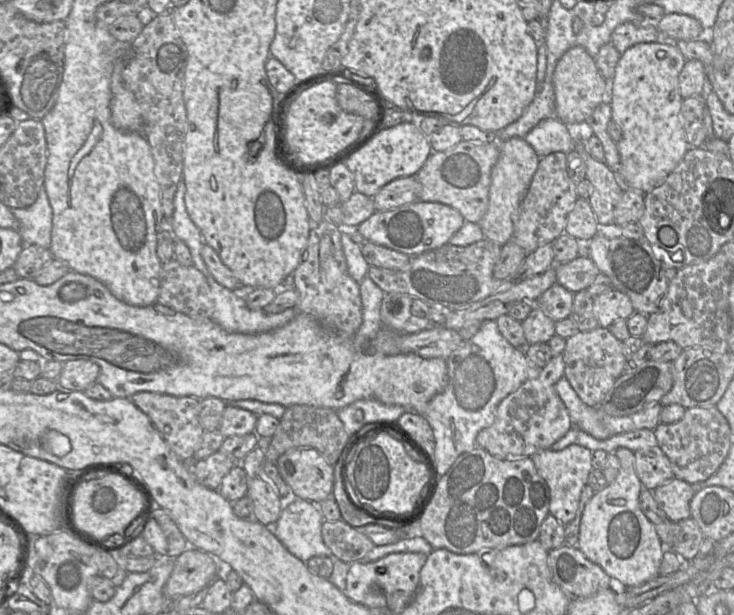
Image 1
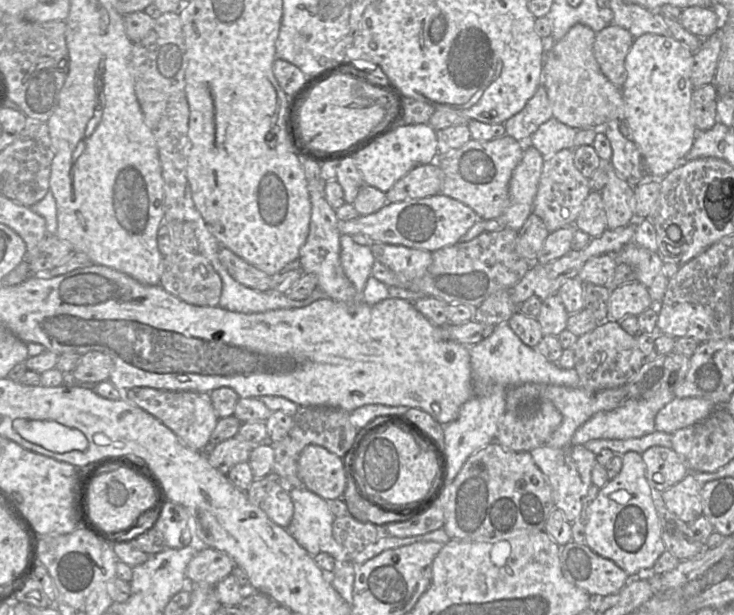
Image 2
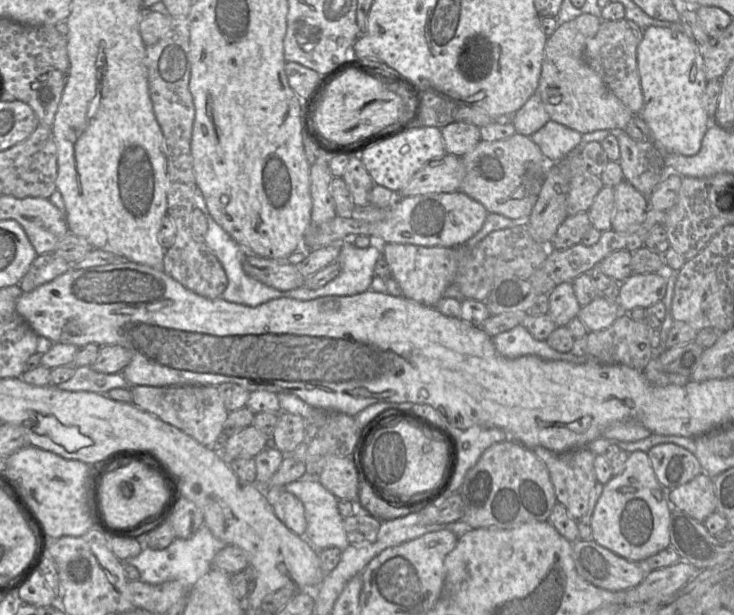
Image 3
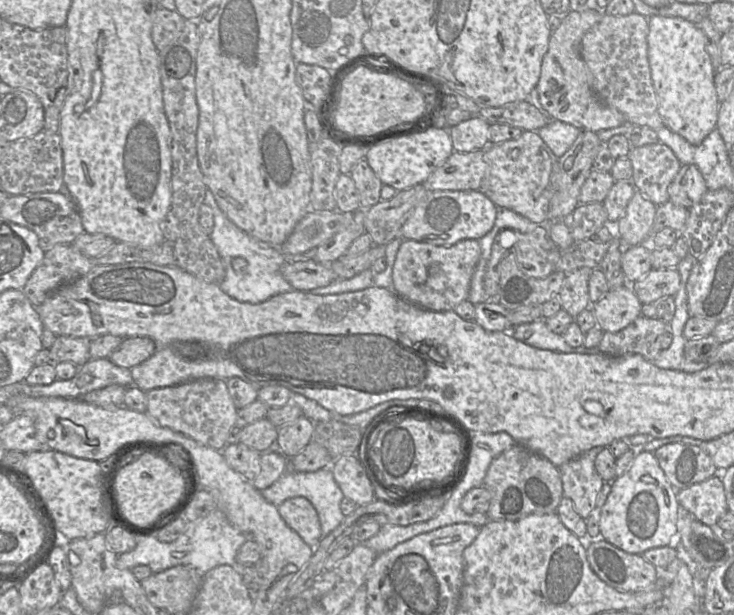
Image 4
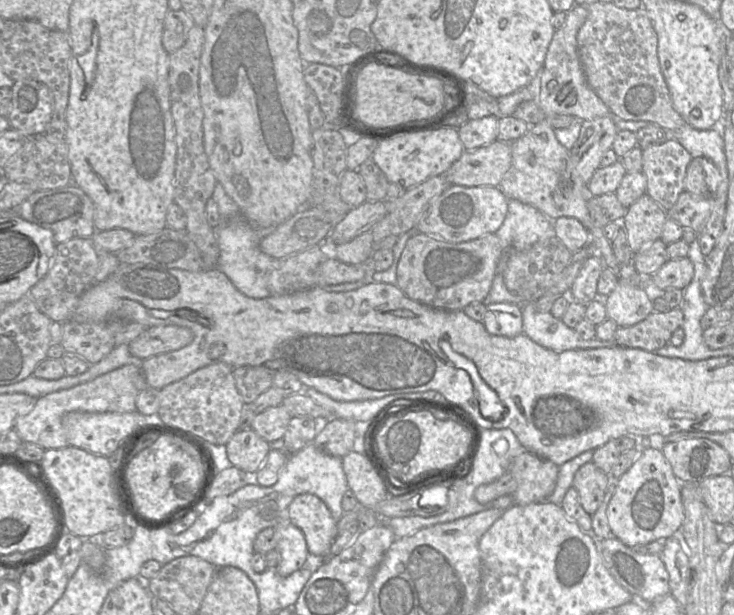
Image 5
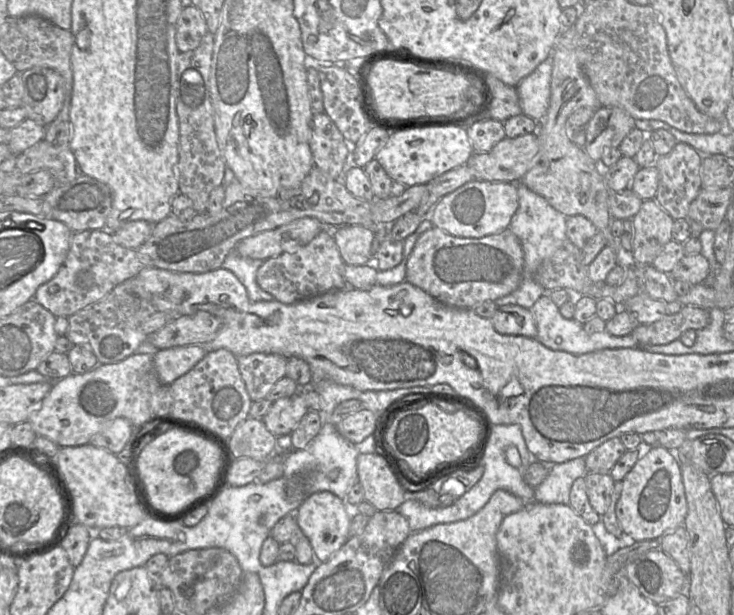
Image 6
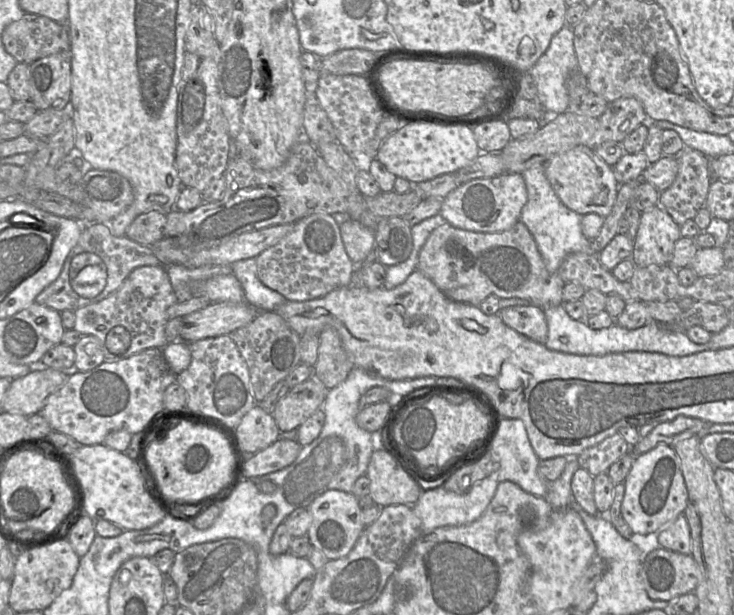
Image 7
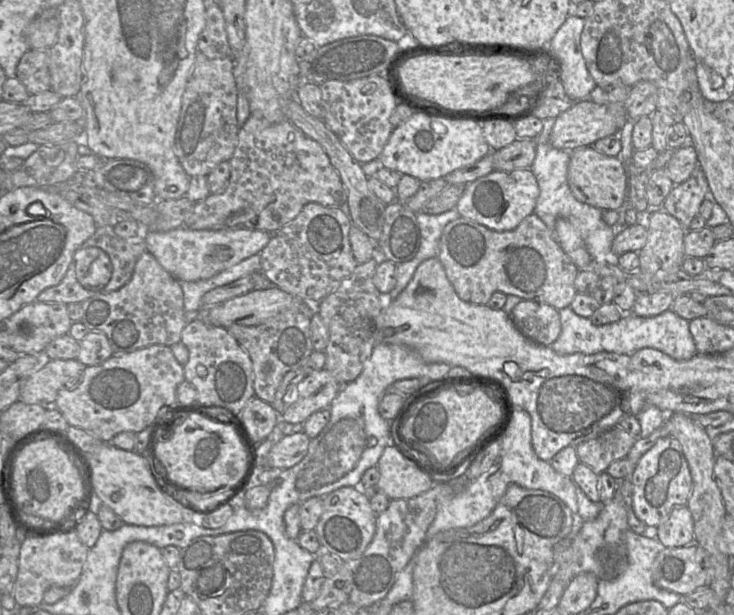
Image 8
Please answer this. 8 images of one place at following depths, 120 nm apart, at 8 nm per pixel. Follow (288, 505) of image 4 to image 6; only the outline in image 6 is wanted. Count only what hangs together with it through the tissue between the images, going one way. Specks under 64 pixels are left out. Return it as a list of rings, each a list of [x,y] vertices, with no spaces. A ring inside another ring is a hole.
[[[329,491],[317,492],[308,497],[296,511],[296,520],[308,538],[316,558],[328,561],[349,539],[352,510],[347,501]]]

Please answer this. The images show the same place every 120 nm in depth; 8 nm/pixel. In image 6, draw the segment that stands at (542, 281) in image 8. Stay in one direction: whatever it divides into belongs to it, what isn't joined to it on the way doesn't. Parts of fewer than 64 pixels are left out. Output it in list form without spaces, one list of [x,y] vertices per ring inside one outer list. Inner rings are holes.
[[[432,227],[422,233],[414,245],[406,265],[406,281],[445,305],[473,309],[485,301],[495,301],[515,291],[523,278],[523,266],[520,240],[509,228],[482,238],[463,238]]]

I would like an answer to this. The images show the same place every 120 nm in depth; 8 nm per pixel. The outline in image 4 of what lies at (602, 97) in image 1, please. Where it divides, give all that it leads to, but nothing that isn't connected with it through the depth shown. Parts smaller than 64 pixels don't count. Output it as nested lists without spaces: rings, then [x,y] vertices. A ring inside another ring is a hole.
[[[600,9],[570,10],[566,13],[560,26],[550,35],[548,51],[544,55],[540,78],[535,87],[539,104],[551,119],[595,133],[625,123],[625,117],[619,111],[607,106],[596,96],[592,88],[592,74],[580,53],[583,36],[601,17]]]

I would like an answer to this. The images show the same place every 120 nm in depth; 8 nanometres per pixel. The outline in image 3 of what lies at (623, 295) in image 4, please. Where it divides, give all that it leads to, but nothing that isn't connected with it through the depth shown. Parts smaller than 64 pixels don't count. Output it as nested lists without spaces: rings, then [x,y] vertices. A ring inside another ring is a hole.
[[[596,297],[589,304],[581,307],[577,317],[588,331],[600,331],[612,325],[621,313],[617,301]]]

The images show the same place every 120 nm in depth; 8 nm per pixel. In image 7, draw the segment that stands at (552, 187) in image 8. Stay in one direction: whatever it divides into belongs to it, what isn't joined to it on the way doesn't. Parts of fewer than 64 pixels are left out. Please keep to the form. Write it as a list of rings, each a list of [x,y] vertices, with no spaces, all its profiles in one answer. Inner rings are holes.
[[[544,164],[533,166],[522,173],[528,194],[520,221],[531,232],[540,254],[549,272],[557,272],[565,257],[572,253],[595,254],[591,249],[591,241],[587,239],[581,228],[582,215],[566,207],[554,192],[546,178]]]

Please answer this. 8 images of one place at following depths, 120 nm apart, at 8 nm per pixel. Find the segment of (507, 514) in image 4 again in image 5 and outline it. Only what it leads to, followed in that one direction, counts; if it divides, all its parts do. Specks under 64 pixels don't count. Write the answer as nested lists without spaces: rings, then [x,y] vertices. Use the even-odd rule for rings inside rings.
[[[524,450],[513,458],[508,472],[514,477],[517,483],[516,490],[510,494],[512,495],[513,504],[528,505],[545,501],[545,499],[551,495],[558,477],[558,466],[550,460]]]

